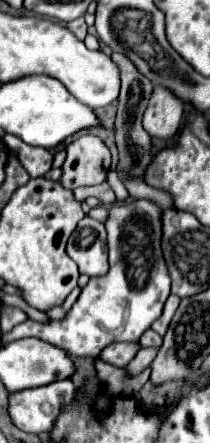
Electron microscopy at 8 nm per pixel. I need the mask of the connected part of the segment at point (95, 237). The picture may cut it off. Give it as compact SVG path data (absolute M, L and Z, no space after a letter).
M86 216L68 240L68 256L78 264L80 274L104 276L108 272L108 252L104 246L106 228L102 222Z

